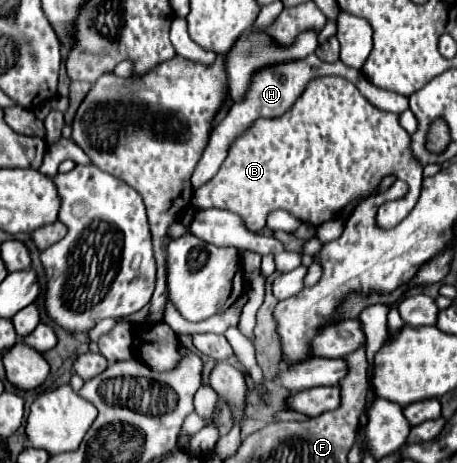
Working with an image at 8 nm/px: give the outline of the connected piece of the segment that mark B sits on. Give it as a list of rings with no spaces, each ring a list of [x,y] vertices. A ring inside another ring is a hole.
[[[320,76],[308,82],[308,88],[300,94],[300,100],[278,118],[260,118],[250,124],[240,136],[236,136],[228,148],[228,156],[220,172],[200,188],[194,190],[192,206],[196,208],[222,208],[242,216],[244,224],[252,232],[262,232],[268,212],[276,208],[288,210],[304,224],[320,226],[340,214],[340,210],[362,194],[372,194],[380,184],[380,178],[394,174],[408,182],[412,192],[412,208],[420,196],[422,164],[412,160],[408,152],[410,134],[400,128],[398,114],[372,108],[372,104],[360,94],[360,90],[342,76]]]

